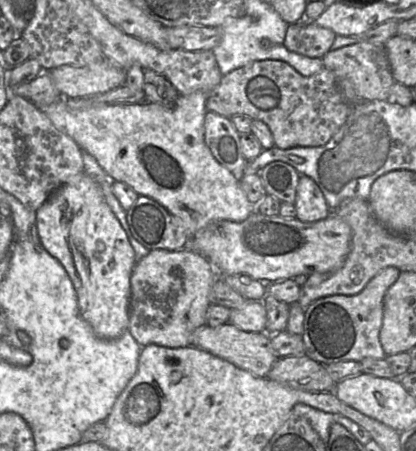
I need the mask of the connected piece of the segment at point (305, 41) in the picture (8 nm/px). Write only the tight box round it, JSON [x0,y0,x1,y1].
[285,20,337,58]

